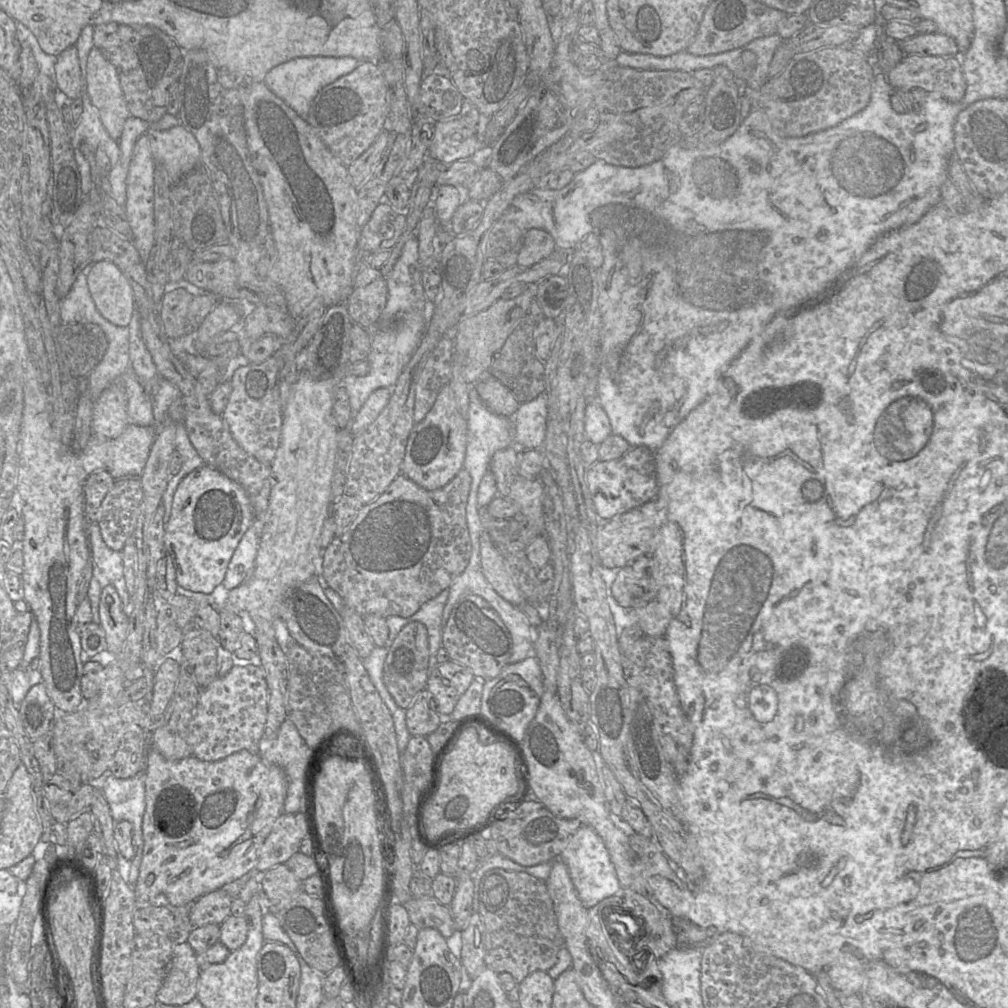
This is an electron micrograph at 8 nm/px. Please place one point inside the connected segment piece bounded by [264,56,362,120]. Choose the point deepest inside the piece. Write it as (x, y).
(297, 82)

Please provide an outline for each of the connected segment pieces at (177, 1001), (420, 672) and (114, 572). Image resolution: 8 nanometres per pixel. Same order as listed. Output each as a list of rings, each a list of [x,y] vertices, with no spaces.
[[[175,943],[168,973],[157,992],[157,1002],[180,1006],[196,998],[200,967],[188,943]]]
[[[418,621],[405,625],[388,648],[383,667],[384,684],[395,700],[404,709],[409,708],[417,695],[426,689],[430,673],[429,639],[426,626]]]
[[[90,523],[89,527],[87,525],[86,536],[93,566],[97,566],[109,580],[109,584],[115,587],[125,606],[125,612],[129,615],[130,595],[124,578],[121,552],[112,550],[106,545],[97,523]]]

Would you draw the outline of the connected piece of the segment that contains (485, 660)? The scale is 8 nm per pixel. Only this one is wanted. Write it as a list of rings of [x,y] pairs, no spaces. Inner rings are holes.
[[[475,594],[463,595],[455,604],[442,633],[442,646],[450,658],[469,667],[475,677],[489,680],[500,674],[513,651],[512,635],[492,606]]]

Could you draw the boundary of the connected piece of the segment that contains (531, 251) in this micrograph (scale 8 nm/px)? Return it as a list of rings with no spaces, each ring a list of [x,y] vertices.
[[[536,228],[529,229],[524,232],[516,265],[531,267],[553,256],[556,252],[555,241],[547,231]]]

